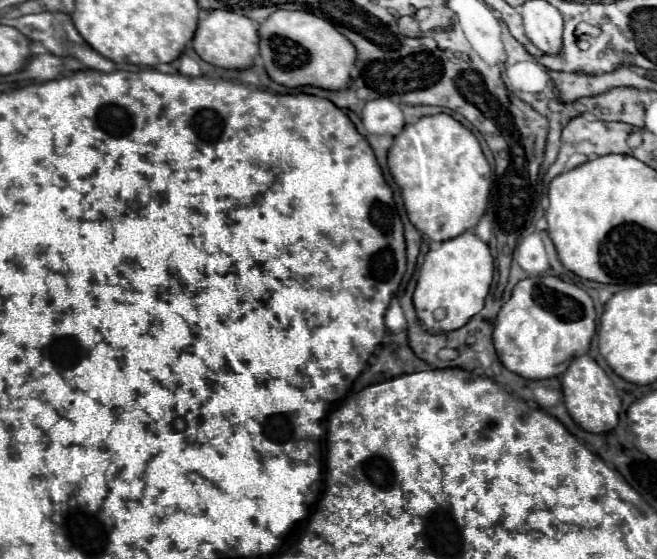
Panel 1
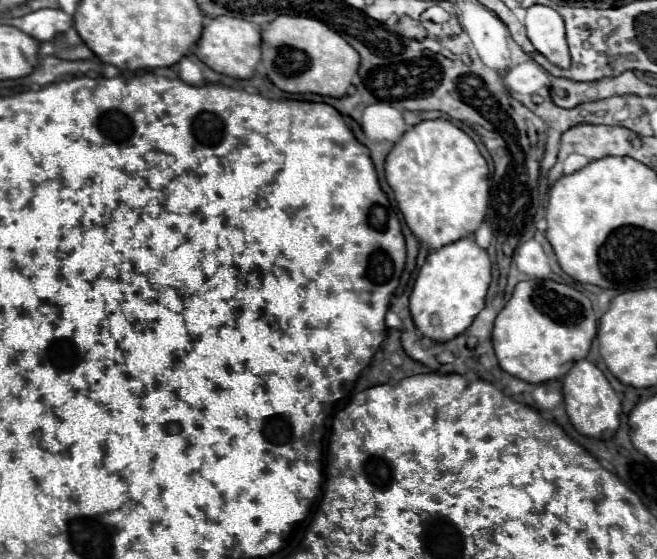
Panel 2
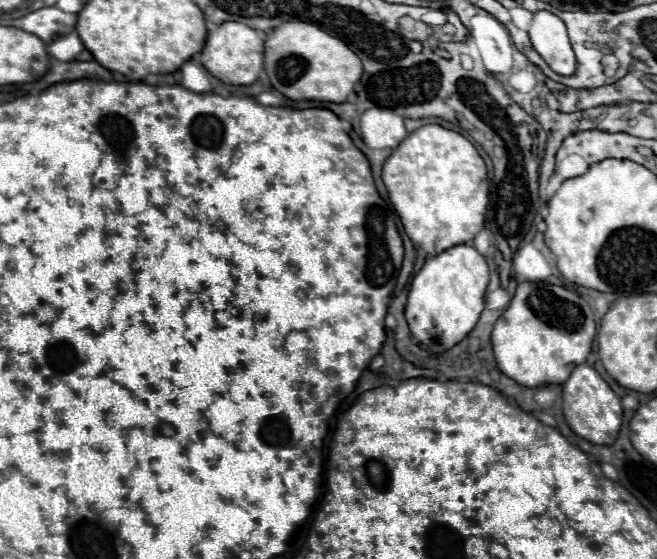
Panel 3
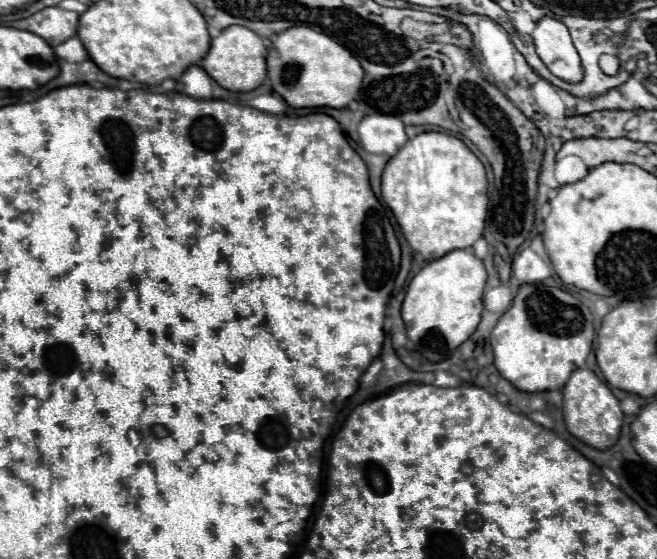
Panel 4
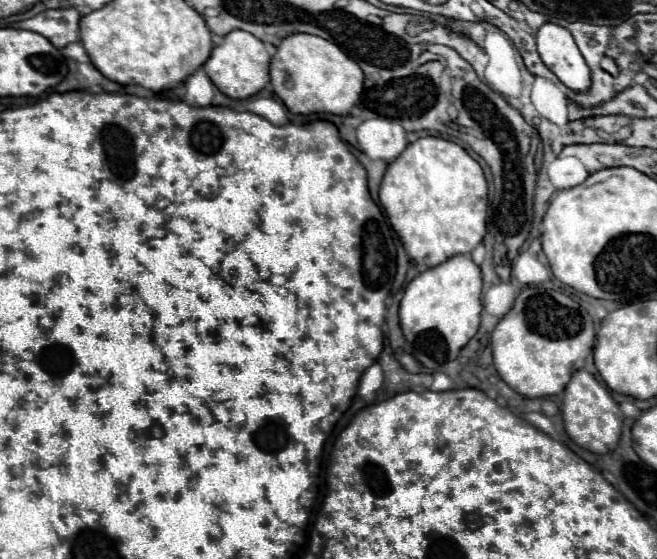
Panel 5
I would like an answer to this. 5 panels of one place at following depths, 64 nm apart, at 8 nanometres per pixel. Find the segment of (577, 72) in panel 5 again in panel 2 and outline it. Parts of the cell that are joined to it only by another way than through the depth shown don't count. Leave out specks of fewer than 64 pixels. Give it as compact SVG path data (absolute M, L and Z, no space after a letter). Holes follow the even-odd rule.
M534 4L526 8L526 32L534 48L540 54L544 54L550 62L558 64L560 68L570 66L564 20L554 8L542 4Z

